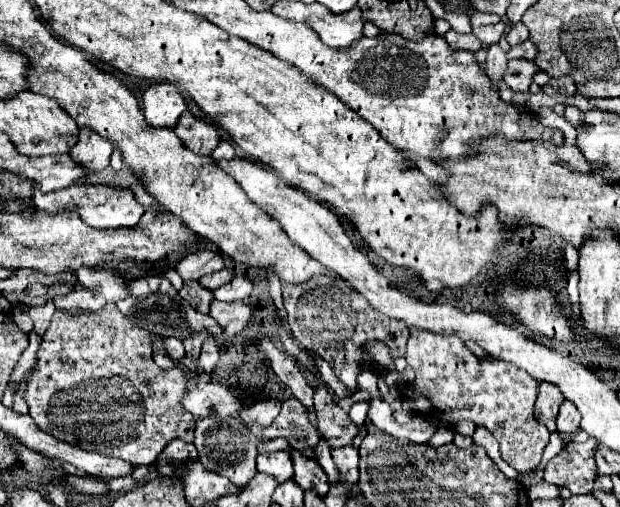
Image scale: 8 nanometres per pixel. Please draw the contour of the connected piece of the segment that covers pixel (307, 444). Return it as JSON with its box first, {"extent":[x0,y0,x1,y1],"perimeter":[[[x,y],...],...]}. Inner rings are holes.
{"extent":[252,398,320,456],"perimeter":[[[290,398],[282,404],[282,412],[272,426],[260,428],[258,424],[252,424],[252,432],[268,440],[286,438],[294,450],[300,450],[306,456],[312,456],[312,448],[320,440],[316,428],[310,424],[308,408],[298,398]]]}

